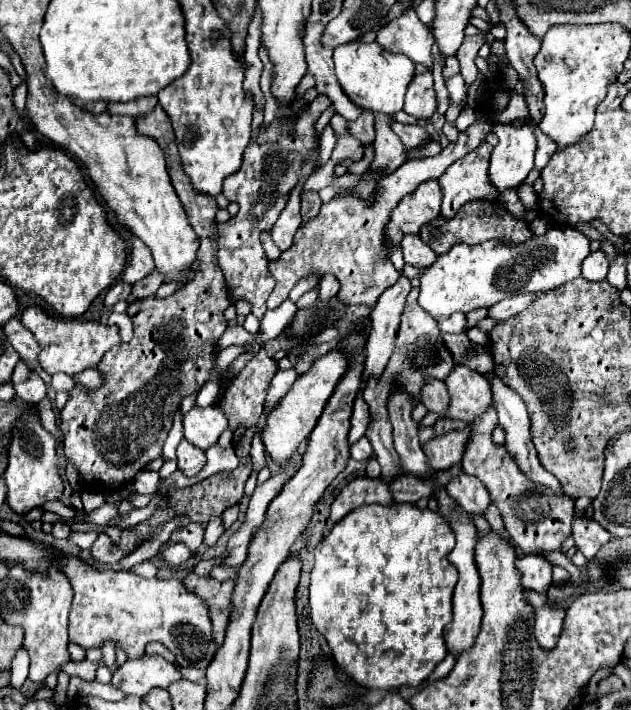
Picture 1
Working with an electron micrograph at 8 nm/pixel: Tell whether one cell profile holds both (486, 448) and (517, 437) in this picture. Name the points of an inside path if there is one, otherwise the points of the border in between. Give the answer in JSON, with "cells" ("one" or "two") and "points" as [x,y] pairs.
{"cells":"two","points":[[504,444],[520,465],[525,477],[528,477],[529,481],[535,482],[537,485],[544,485]]}

